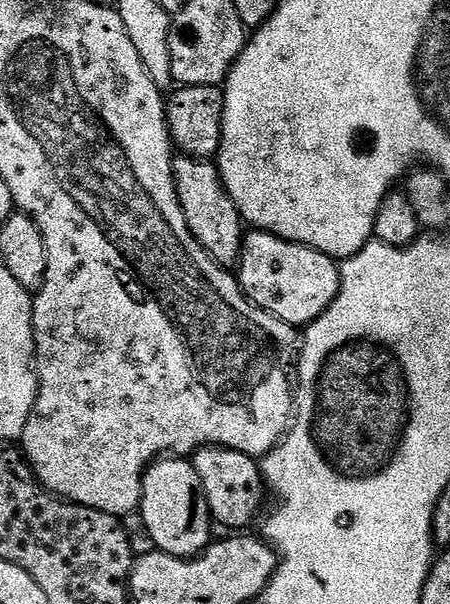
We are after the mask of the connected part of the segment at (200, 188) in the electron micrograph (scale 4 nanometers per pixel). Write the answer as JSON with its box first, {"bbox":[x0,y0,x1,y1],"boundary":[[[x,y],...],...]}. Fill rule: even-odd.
{"bbox":[173,155,247,267],"boundary":[[[177,155],[173,158],[173,182],[177,188],[177,198],[183,211],[183,219],[187,219],[187,227],[191,235],[211,255],[211,259],[222,267],[236,266],[241,260],[241,241],[247,229],[243,224],[239,211],[227,195],[221,173],[212,160],[200,157]]]}

